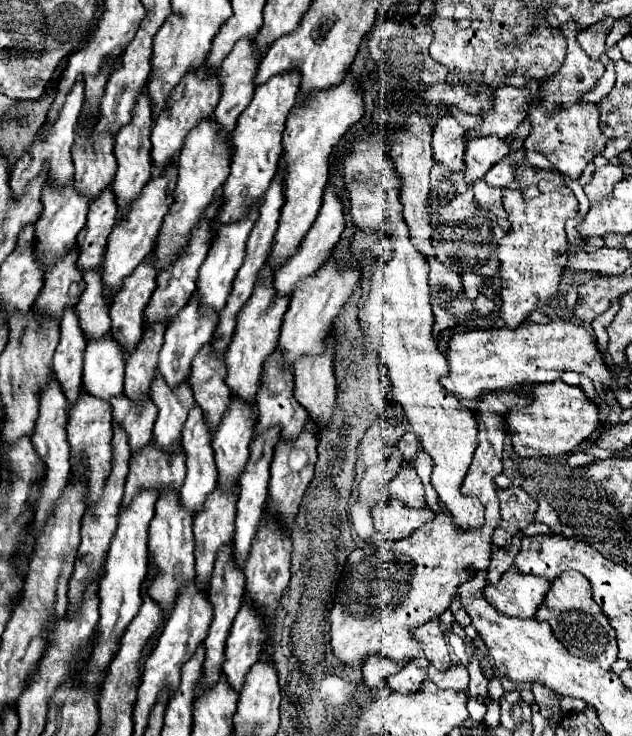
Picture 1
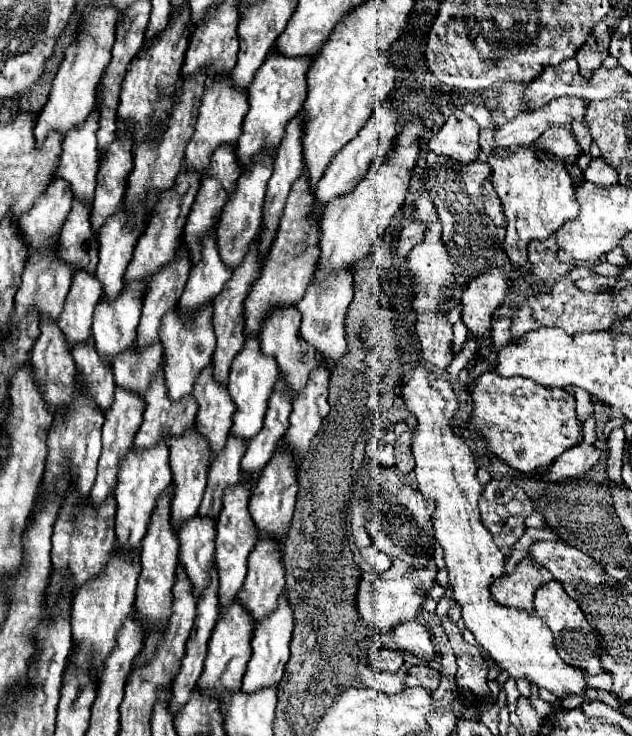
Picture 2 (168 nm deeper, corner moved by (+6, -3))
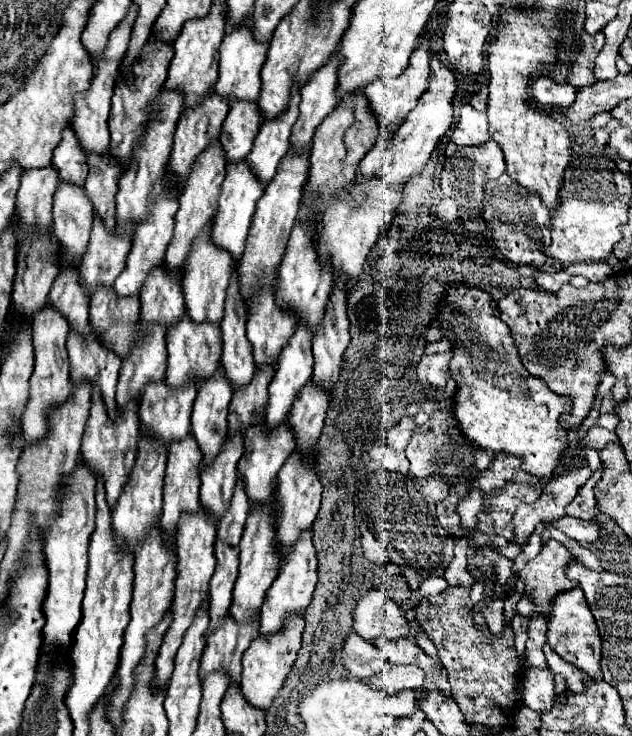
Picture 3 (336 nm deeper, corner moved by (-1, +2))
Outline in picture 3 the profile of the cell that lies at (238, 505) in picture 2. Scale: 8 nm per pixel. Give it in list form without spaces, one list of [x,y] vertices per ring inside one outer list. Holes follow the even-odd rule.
[[[261,422],[261,428],[249,428],[249,432],[245,432],[245,454],[239,460],[239,476],[245,480],[245,492],[251,502],[263,502],[271,496],[277,472],[293,450],[295,444],[293,436],[289,436],[289,424],[281,424],[277,432],[265,432],[265,422]]]

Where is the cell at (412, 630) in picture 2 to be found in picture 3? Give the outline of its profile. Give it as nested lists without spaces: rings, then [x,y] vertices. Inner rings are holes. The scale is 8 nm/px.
[[[369,590],[353,606],[353,632],[373,642],[377,638],[397,640],[407,636],[403,610],[381,590]]]

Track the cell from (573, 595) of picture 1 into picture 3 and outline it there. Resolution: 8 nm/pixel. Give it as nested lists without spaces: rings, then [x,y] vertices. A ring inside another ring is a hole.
[[[573,588],[569,592],[559,594],[551,604],[551,616],[549,616],[549,632],[547,642],[563,660],[571,662],[579,670],[583,670],[591,680],[601,680],[601,636],[595,624],[595,618],[587,606],[585,594],[581,588]]]

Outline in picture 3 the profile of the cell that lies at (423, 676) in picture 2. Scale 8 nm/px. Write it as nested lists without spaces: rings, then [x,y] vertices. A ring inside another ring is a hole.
[[[393,666],[389,672],[363,678],[361,682],[383,692],[415,690],[423,684],[423,670],[419,670],[419,666]]]

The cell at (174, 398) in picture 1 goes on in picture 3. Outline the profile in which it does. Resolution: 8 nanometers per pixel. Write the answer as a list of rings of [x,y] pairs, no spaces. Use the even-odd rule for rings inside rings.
[[[213,222],[205,232],[201,232],[201,238],[197,238],[197,244],[193,244],[193,252],[189,252],[189,264],[185,264],[185,312],[195,320],[195,322],[219,322],[223,316],[223,302],[225,302],[225,290],[229,286],[231,278],[231,266],[233,258],[229,252],[221,248],[213,248],[209,244],[209,232],[211,232]]]

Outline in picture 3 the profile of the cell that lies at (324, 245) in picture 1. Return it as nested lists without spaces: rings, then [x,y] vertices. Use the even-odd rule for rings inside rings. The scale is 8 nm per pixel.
[[[421,40],[419,46],[413,50],[413,56],[409,58],[409,66],[405,68],[405,72],[397,78],[389,78],[389,80],[375,80],[373,84],[369,84],[365,88],[365,96],[369,98],[371,106],[373,106],[373,112],[379,120],[383,120],[383,126],[391,126],[393,130],[397,130],[405,116],[417,106],[417,100],[421,98],[421,94],[425,92],[427,88],[427,80],[431,76],[431,68],[429,68],[429,42]]]

